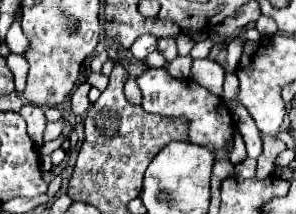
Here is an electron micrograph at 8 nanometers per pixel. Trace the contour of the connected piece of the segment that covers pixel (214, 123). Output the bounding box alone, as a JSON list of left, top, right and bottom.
[137,68,233,160]

